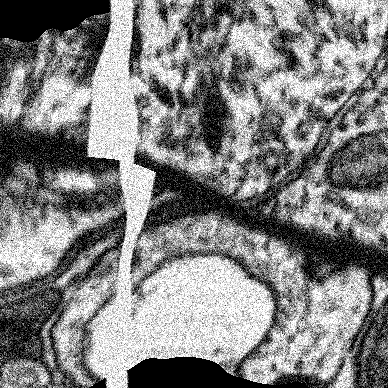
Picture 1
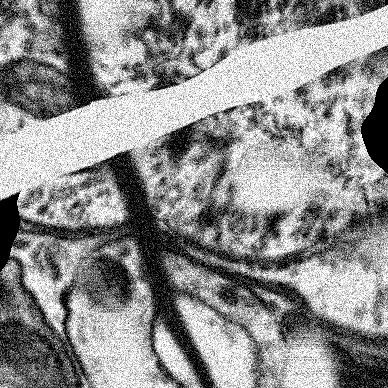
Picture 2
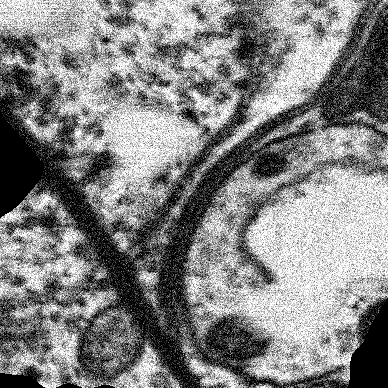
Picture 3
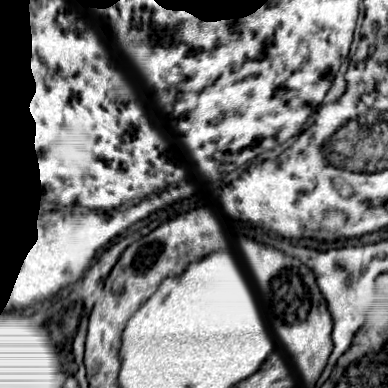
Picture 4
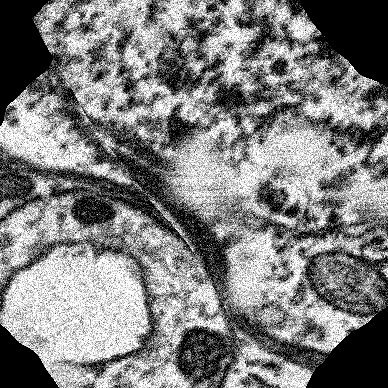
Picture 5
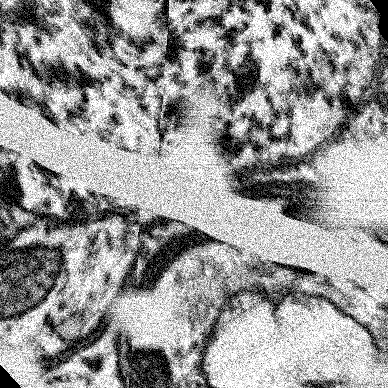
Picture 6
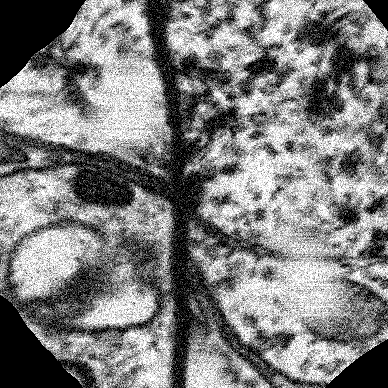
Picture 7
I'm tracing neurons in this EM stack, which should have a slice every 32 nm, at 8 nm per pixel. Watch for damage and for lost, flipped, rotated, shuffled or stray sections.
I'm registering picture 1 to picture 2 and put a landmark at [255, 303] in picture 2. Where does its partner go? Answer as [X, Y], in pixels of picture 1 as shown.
[95, 273]

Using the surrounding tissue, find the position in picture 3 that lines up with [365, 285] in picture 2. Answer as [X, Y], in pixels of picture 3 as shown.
[308, 47]

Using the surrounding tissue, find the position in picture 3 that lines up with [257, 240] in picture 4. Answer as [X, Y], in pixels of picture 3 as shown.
[183, 303]

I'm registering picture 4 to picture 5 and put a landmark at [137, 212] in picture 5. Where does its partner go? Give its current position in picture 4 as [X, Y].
[179, 219]

